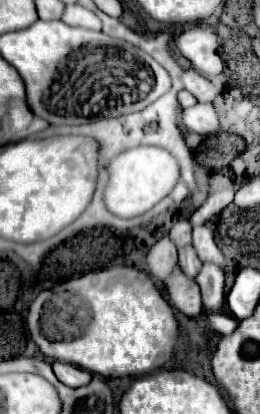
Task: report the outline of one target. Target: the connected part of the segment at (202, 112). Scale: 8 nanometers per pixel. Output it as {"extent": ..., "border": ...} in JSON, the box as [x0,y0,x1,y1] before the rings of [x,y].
{"extent":[182,104,220,136],"border":[[[196,104],[182,112],[182,124],[186,130],[200,136],[210,136],[220,130],[220,120],[212,104]]]}

